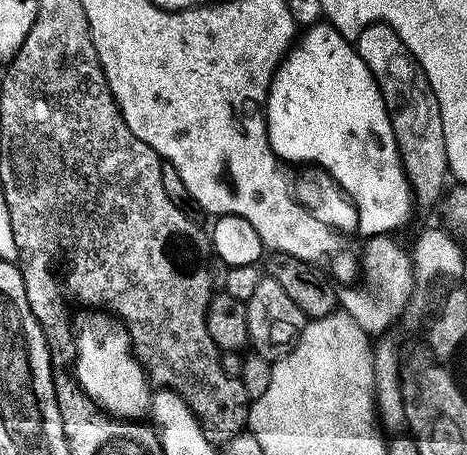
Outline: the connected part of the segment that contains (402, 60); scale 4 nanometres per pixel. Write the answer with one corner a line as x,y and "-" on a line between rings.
380,21
361,29
354,38
356,53
370,67
374,79
378,83
378,91
384,100
384,106
388,108
388,118
394,131
396,150
400,153
400,162
404,165
404,173
408,176
408,184
412,186
412,195
417,206
428,209
432,204
439,202
446,192
446,186
450,181
448,172
448,156
446,155
446,139
442,135
442,115
438,107
438,99
432,93
430,83
426,75
420,70
419,63
413,59
408,48
398,39
398,35
388,25

